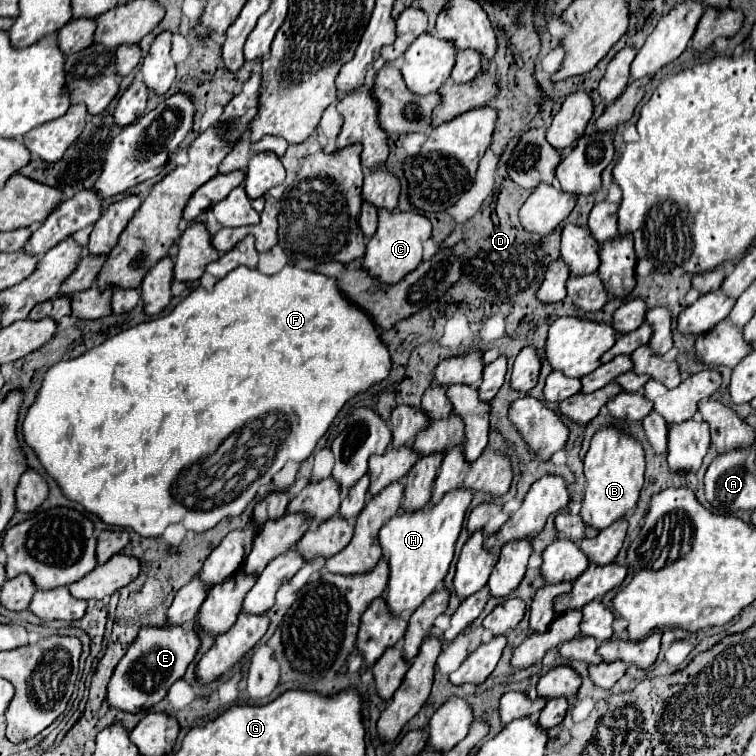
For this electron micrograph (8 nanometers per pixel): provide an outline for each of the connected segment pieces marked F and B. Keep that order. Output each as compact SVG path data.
M288 262L274 276L266 276L256 268L240 266L226 278L218 280L212 292L204 288L192 290L190 296L186 296L168 316L162 316L162 326L158 324L160 318L142 322L108 338L104 344L74 360L54 364L44 374L38 398L24 420L26 442L36 450L46 472L56 478L64 496L80 502L88 512L98 514L106 524L132 528L140 536L160 536L170 524L182 524L188 530L204 532L228 516L242 514L242 510L256 498L258 490L268 486L288 460L304 462L312 454L316 442L326 434L332 420L350 398L380 384L392 370L388 344L380 338L374 318L346 298L338 288L338 280L314 270L302 270L294 262Z
M602 428L594 434L590 450L586 452L584 474L588 478L588 488L582 500L580 516L586 526L604 530L636 506L644 484L644 450L634 438L614 428Z

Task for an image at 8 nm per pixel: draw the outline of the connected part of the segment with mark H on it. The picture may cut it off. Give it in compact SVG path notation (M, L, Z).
M456 490L444 496L436 506L426 506L418 512L404 512L380 530L380 546L386 552L390 578L386 588L386 606L394 618L400 618L406 610L418 608L444 580L448 566L454 556L454 544L462 530L462 522L466 518L468 504L472 500L472 492Z

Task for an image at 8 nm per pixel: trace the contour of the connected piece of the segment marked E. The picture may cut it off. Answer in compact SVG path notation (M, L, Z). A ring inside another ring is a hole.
M176 626L140 630L138 638L134 640L126 656L118 662L108 682L108 694L106 694L108 706L130 714L136 714L140 710L150 710L166 696L168 688L184 676L188 664L196 656L198 646L200 646L200 640L194 630L184 632L182 628L176 628Z

